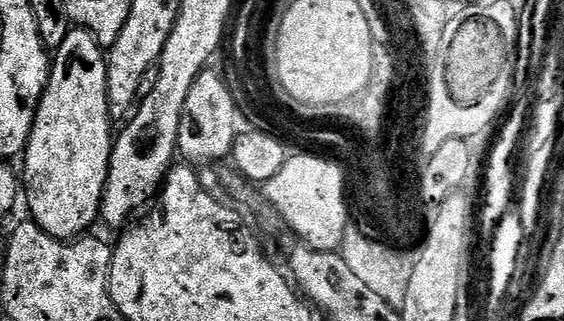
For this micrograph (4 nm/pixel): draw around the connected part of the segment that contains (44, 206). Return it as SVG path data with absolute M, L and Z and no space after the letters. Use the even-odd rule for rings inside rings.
M83 28L69 29L66 40L62 40L62 44L51 55L50 69L48 72L48 83L44 89L44 94L40 98L40 103L36 109L34 116L34 124L32 131L28 137L28 146L23 152L22 161L24 161L24 174L22 170L22 190L26 195L28 193L28 210L31 221L36 222L50 236L61 240L71 240L87 235L88 230L100 218L100 205L104 199L104 189L106 188L106 180L108 179L108 165L110 164L110 156L112 155L112 144L114 141L114 129L112 130L112 122L114 116L108 111L108 59L106 57L105 47L98 44L98 40L90 31Z

